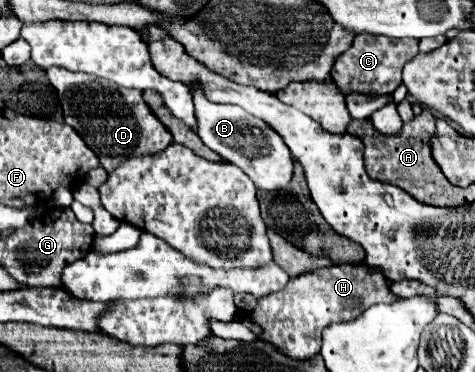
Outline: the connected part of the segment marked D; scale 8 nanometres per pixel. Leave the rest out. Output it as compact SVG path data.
M56 66L48 68L46 74L58 92L66 124L82 136L108 174L130 156L158 154L170 146L172 134L152 114L148 104L142 100L140 90L122 88L110 80L90 76L86 72L70 72Z

